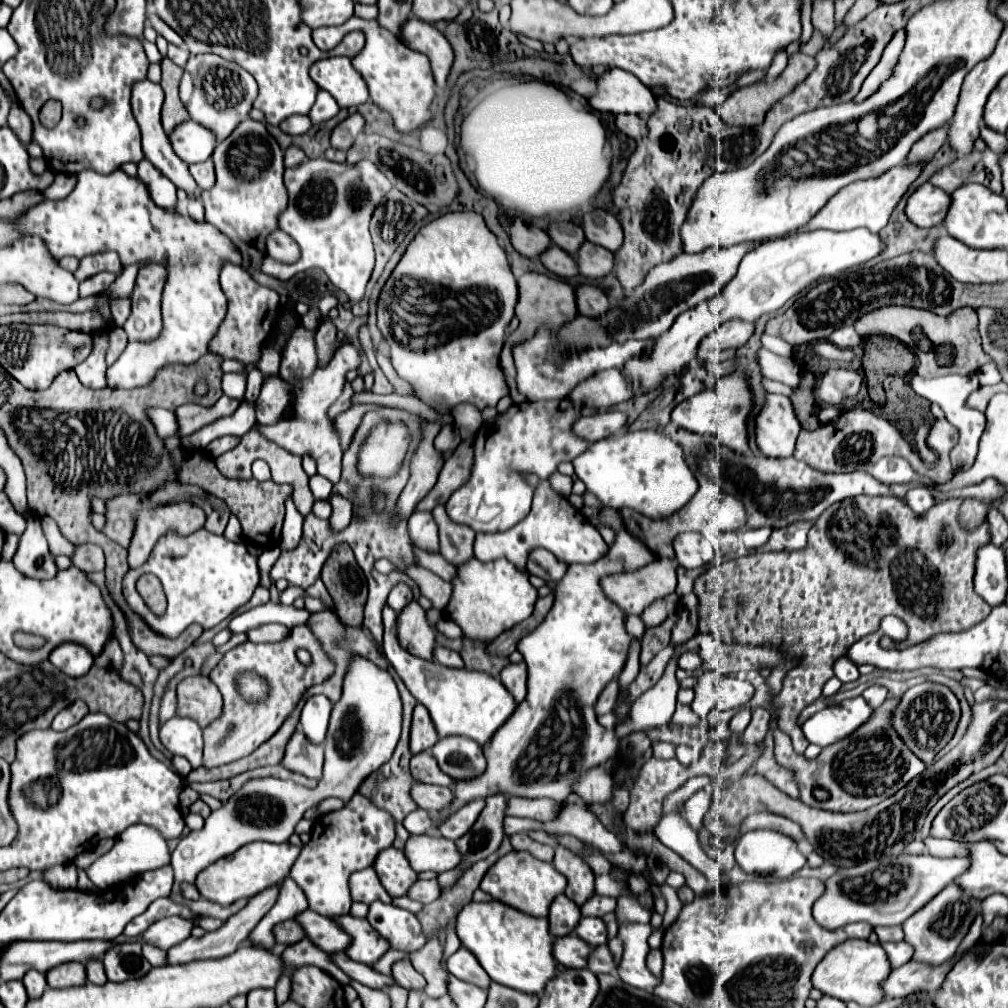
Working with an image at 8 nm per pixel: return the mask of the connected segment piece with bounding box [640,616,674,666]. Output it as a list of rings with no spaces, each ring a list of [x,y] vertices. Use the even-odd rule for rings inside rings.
[[[668,616],[668,620],[660,626],[646,628],[642,634],[642,652],[640,652],[640,664],[646,666],[656,652],[666,648],[670,644],[670,632],[674,628],[674,616]]]

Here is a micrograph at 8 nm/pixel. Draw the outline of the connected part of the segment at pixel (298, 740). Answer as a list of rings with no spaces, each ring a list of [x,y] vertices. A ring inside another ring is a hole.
[[[296,726],[296,730],[292,732],[286,748],[284,748],[284,758],[282,758],[282,766],[294,772],[300,772],[308,778],[320,780],[322,778],[322,748],[318,748],[318,744],[310,744],[310,740],[306,740],[306,736],[302,736],[302,730]]]

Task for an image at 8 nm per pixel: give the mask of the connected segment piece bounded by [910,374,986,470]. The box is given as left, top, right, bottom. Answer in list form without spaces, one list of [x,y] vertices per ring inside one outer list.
[[[914,374],[914,376],[910,378],[910,388],[912,388],[918,396],[922,396],[922,398],[926,398],[926,400],[930,400],[930,402],[938,402],[940,408],[944,410],[946,418],[948,418],[948,420],[960,430],[960,442],[952,448],[952,452],[950,452],[950,460],[952,460],[954,470],[966,470],[966,468],[970,468],[970,466],[974,464],[974,460],[976,460],[978,440],[980,440],[982,430],[984,430],[984,424],[986,424],[984,414],[978,412],[978,410],[974,410],[974,408],[970,408],[970,406],[966,404],[968,396],[978,388],[978,376],[974,374],[974,376],[922,378],[922,376]]]

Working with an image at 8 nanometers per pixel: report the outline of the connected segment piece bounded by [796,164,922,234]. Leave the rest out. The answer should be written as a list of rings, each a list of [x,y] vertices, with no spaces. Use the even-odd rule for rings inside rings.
[[[922,164],[916,166],[894,166],[888,172],[884,172],[878,178],[872,180],[862,180],[862,182],[854,182],[846,188],[842,188],[842,192],[838,192],[828,204],[826,208],[822,208],[822,212],[818,212],[816,216],[810,218],[808,224],[800,226],[796,232],[810,232],[810,230],[852,230],[852,228],[868,228],[870,232],[880,232],[886,224],[888,218],[892,214],[892,210],[896,208],[896,204],[900,202],[900,198],[904,196],[904,192],[908,190],[908,186],[918,178],[922,170]]]

